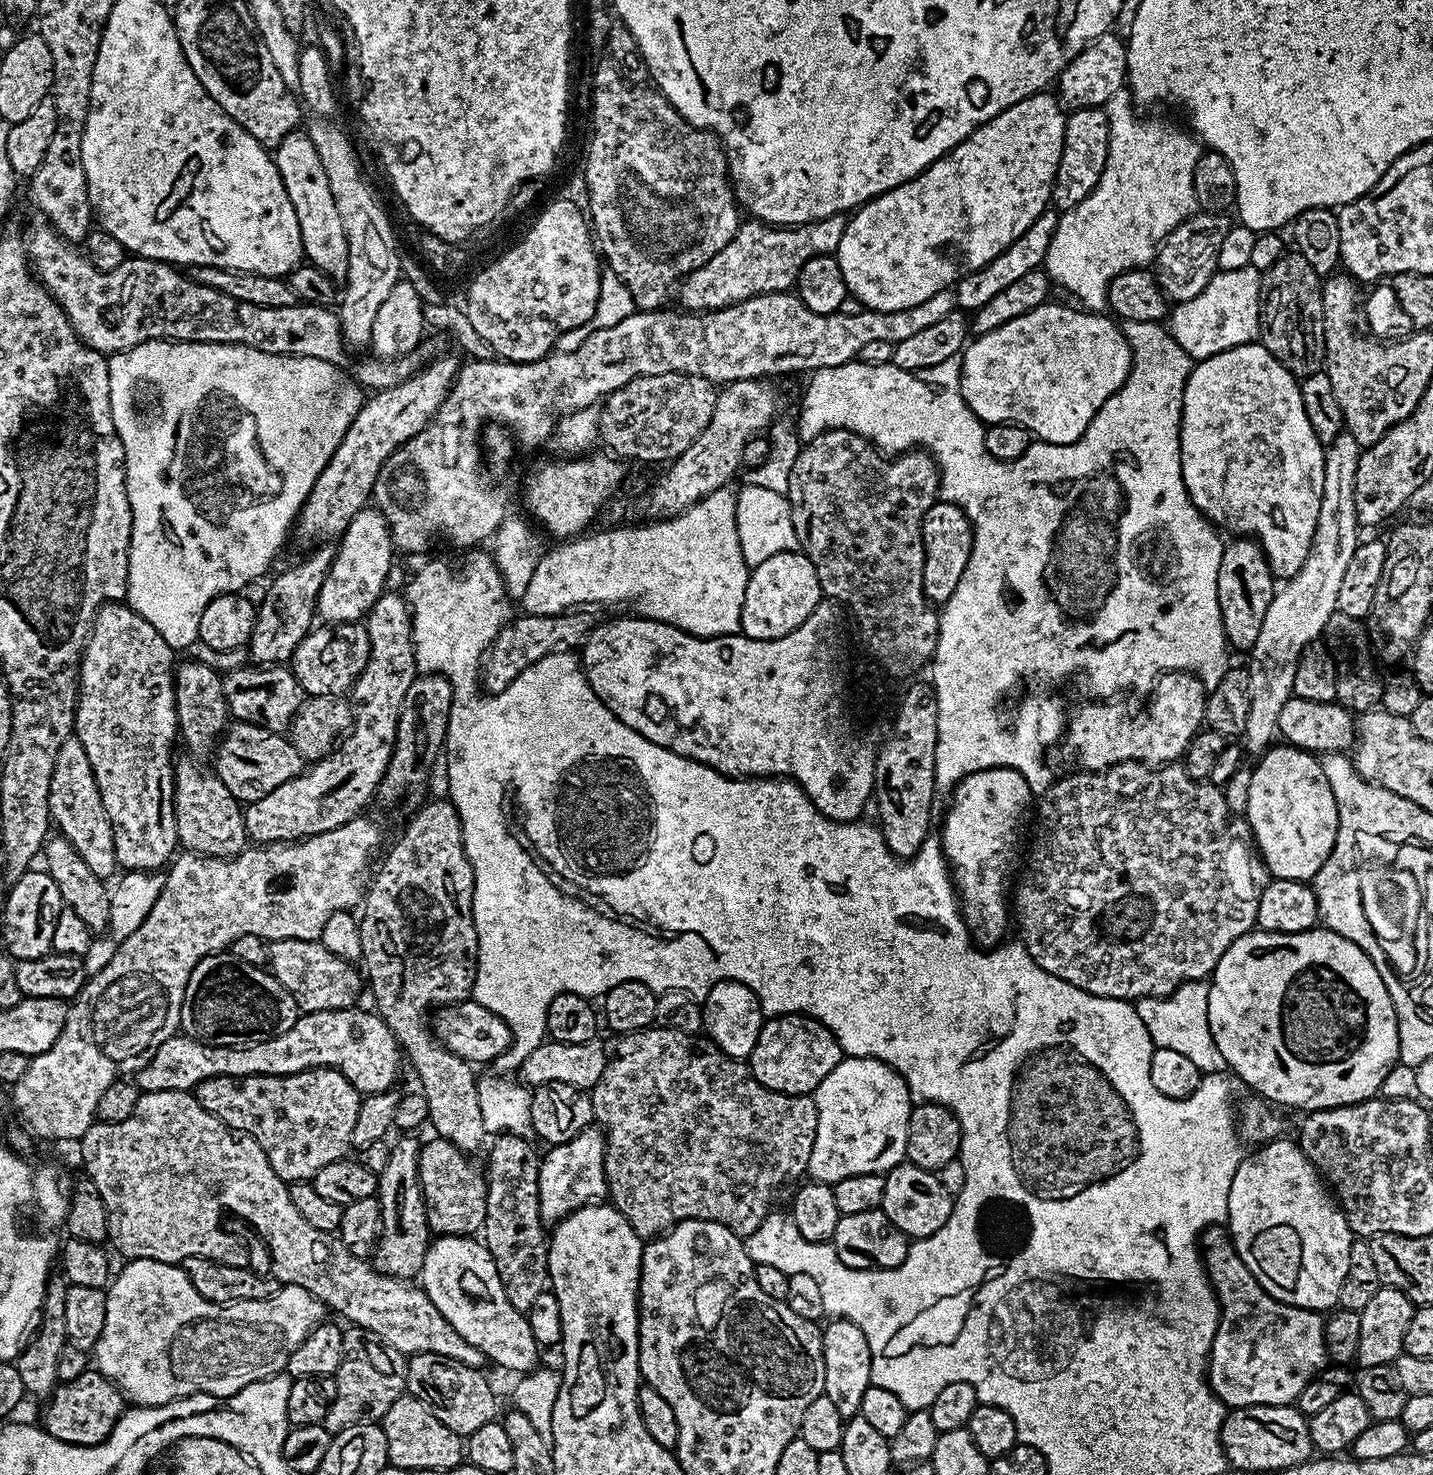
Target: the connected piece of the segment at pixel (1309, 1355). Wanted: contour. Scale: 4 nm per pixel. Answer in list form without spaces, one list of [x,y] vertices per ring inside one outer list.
[[[1223,1227],[1204,1229],[1199,1241],[1204,1261],[1204,1271],[1212,1283],[1212,1291],[1220,1304],[1220,1324],[1216,1327],[1216,1337],[1212,1343],[1212,1353],[1208,1355],[1208,1383],[1212,1392],[1225,1406],[1247,1406],[1250,1404],[1291,1405],[1300,1397],[1300,1391],[1325,1367],[1324,1322],[1319,1312],[1308,1308],[1295,1308],[1274,1299],[1246,1270],[1246,1262],[1238,1258],[1232,1238]]]

